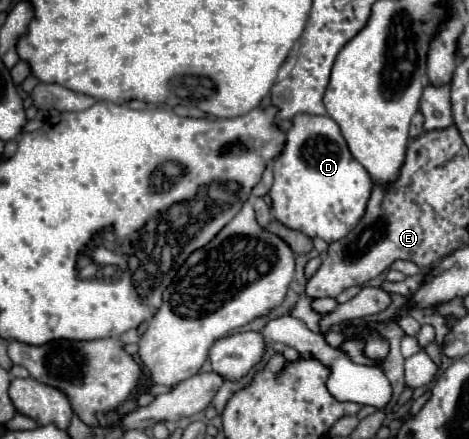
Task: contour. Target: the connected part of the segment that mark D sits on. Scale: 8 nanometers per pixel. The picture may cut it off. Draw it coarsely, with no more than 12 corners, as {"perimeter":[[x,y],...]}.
{"perimeter":[[327,115],[295,117],[273,161],[273,217],[327,243],[373,179]]}

